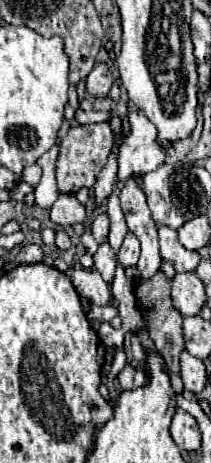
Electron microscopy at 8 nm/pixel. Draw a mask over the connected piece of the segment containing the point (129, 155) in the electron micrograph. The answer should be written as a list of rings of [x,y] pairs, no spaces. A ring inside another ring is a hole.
[[[130,111],[126,121],[130,131],[122,135],[118,151],[118,185],[124,183],[128,173],[142,171],[142,163],[150,163],[150,171],[156,171],[166,159],[166,153],[160,153],[160,145],[156,145],[156,127],[144,113]]]

